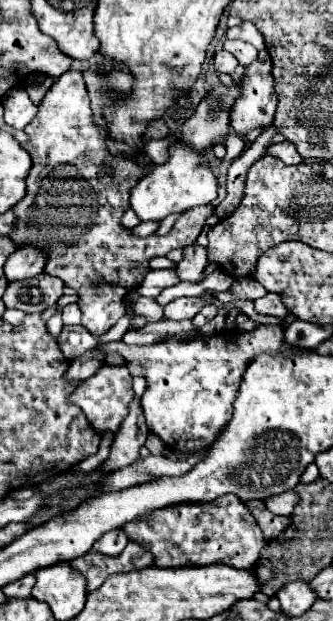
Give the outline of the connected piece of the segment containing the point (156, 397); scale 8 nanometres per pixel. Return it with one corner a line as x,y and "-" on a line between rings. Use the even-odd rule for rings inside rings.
258,325
250,333
226,331
192,341
168,339
154,345
124,345
122,341
102,345
104,353
122,353
132,375
142,375
148,387
142,395
142,409
150,433
180,453
200,453
208,449
232,417
232,403
240,387
244,369
258,355
290,357
300,353
284,341
284,327

